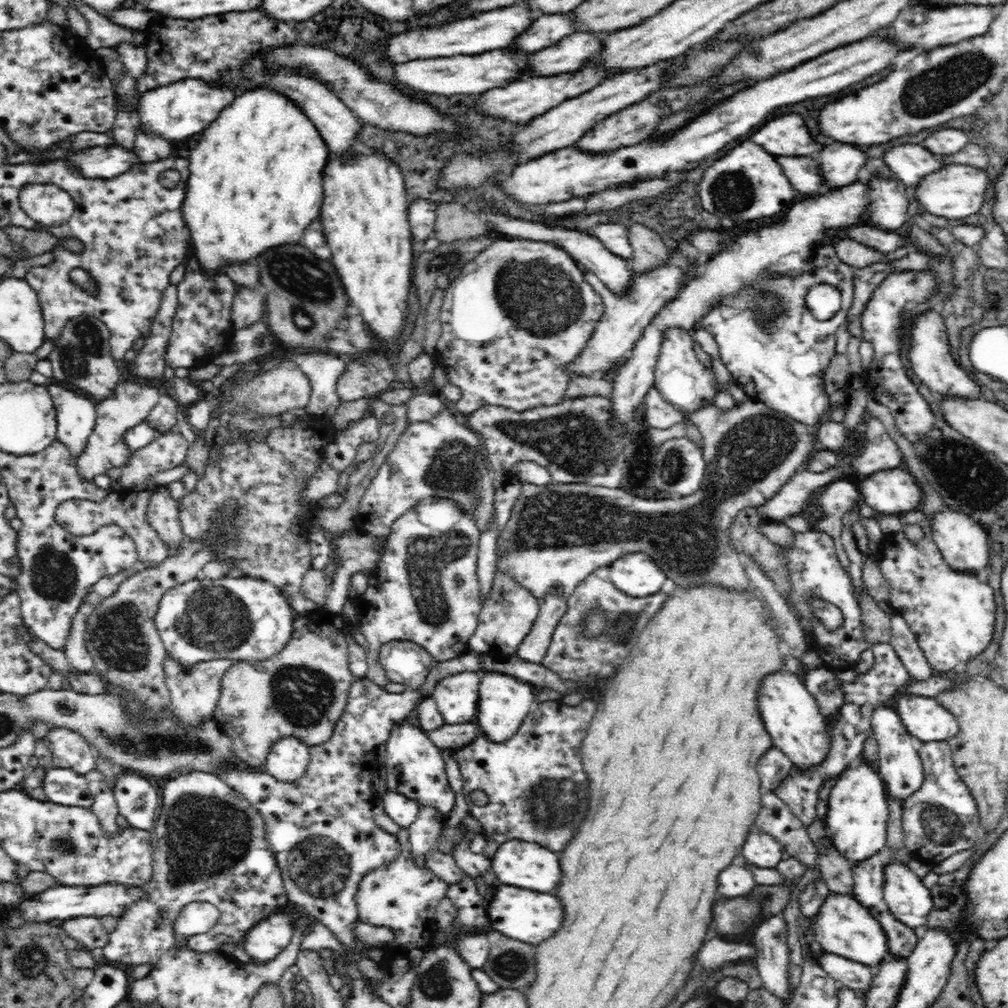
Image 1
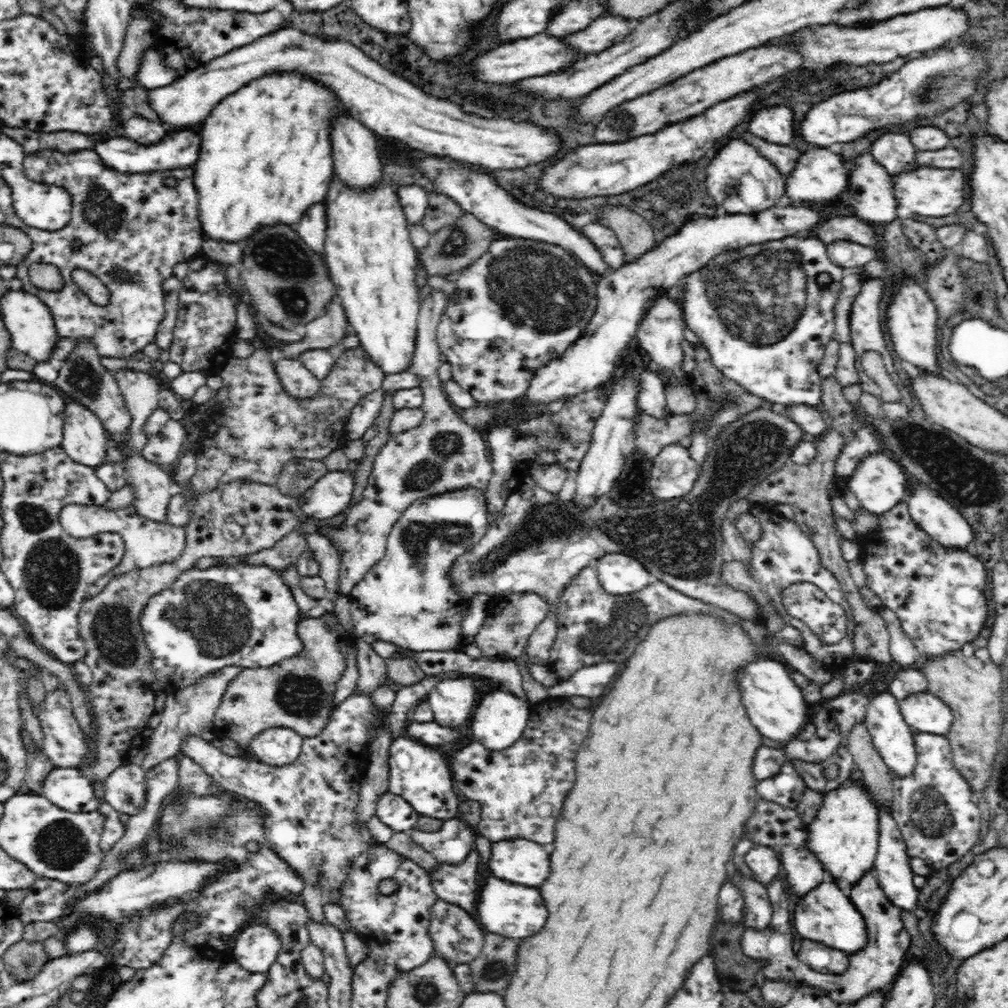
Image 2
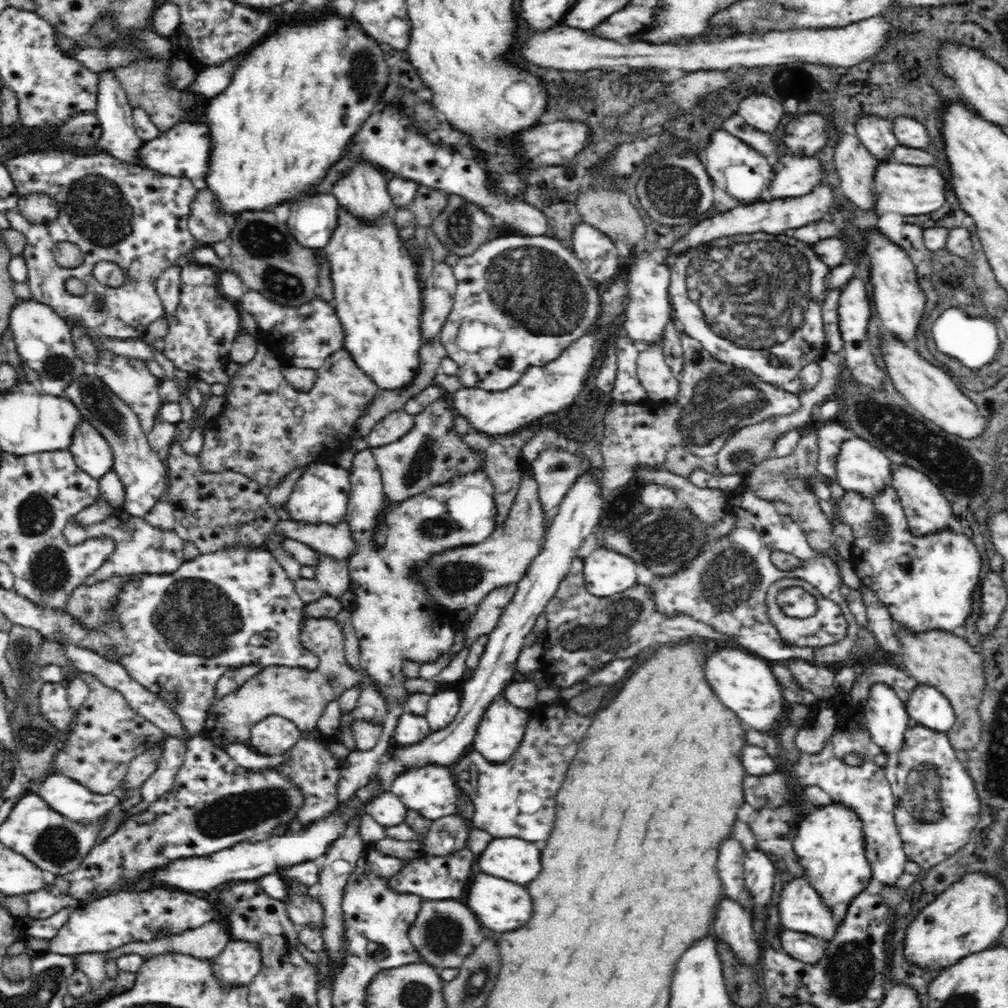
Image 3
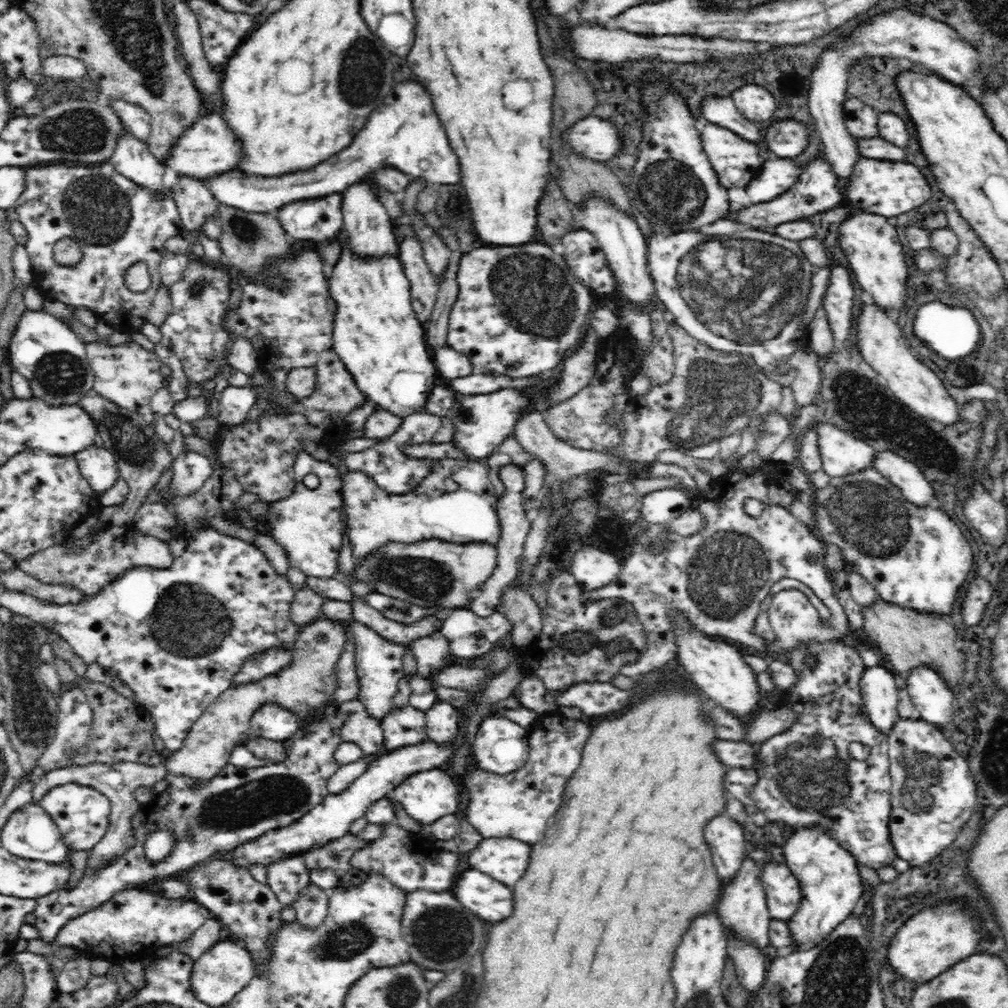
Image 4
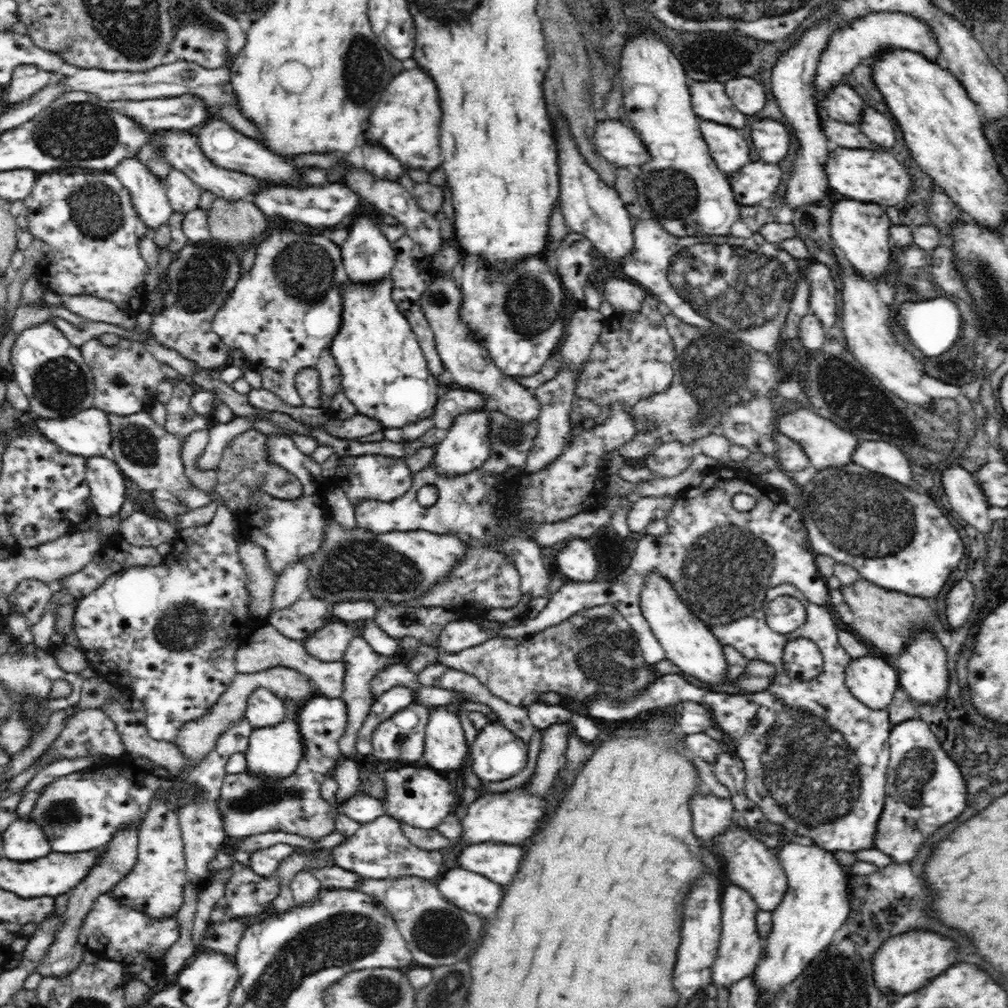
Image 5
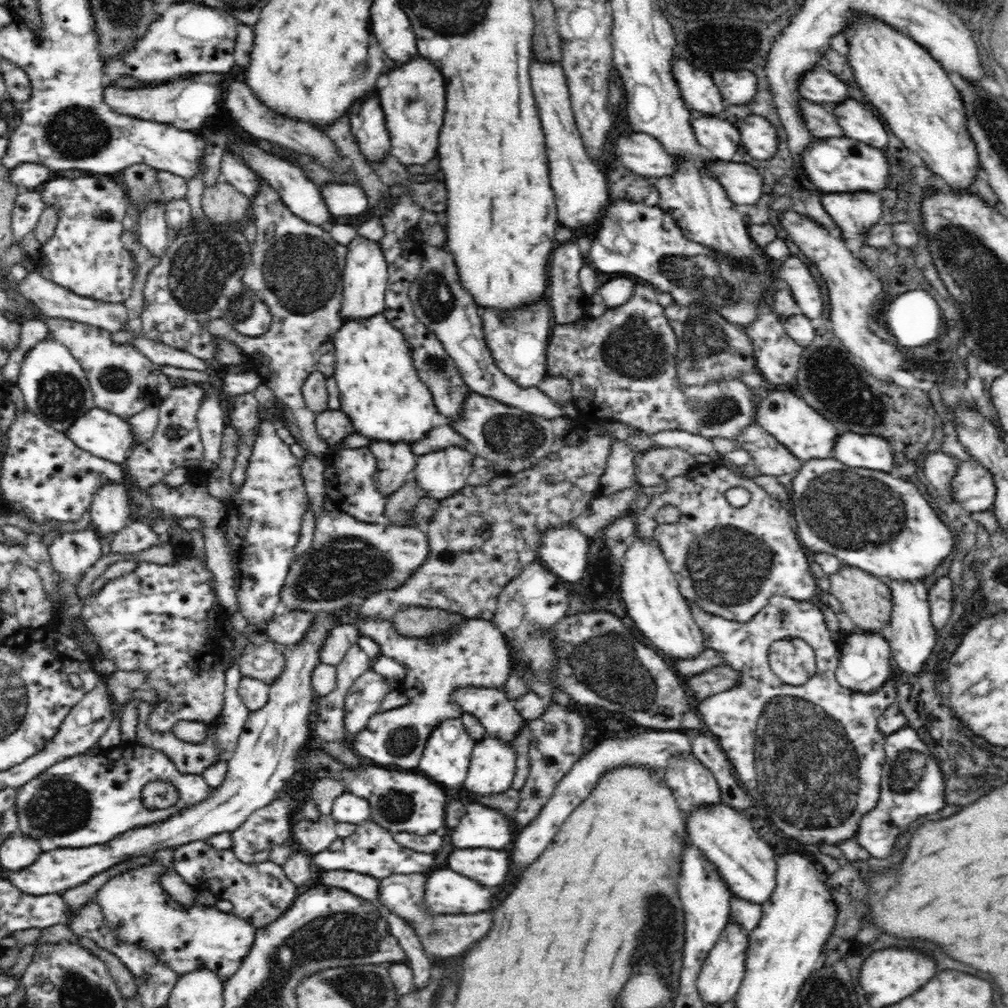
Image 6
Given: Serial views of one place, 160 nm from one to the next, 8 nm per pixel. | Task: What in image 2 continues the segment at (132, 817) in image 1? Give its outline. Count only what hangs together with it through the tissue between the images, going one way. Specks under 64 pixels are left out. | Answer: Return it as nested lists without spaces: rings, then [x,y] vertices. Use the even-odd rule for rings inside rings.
[[[126,765],[117,768],[103,786],[104,797],[114,810],[124,814],[136,814],[146,796],[146,775],[140,765]]]

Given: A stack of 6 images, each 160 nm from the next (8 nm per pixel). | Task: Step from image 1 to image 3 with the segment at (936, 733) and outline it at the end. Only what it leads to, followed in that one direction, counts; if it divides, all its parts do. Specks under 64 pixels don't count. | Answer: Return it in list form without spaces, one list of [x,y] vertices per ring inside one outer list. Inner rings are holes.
[[[919,683],[905,707],[911,723],[938,732],[948,732],[955,723],[955,712],[951,702],[938,689]]]

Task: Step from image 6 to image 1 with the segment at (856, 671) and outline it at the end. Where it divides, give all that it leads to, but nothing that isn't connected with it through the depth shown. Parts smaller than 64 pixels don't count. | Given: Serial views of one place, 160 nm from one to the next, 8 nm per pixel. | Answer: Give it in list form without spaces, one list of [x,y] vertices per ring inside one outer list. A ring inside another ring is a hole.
[[[890,707],[874,708],[870,728],[872,729],[871,736],[878,742],[877,769],[883,778],[887,792],[901,804],[902,800],[914,795],[914,792],[921,788],[922,782],[925,780],[923,762],[920,752],[918,752],[918,748],[921,748],[921,741],[907,731],[900,715]]]

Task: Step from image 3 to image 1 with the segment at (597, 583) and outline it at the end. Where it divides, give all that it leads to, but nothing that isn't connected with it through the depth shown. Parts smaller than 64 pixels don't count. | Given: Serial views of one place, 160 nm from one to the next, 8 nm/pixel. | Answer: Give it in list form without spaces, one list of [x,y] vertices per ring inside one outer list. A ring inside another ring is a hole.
[[[630,554],[622,556],[609,566],[610,583],[628,596],[656,595],[662,591],[667,579],[663,570],[646,554]]]

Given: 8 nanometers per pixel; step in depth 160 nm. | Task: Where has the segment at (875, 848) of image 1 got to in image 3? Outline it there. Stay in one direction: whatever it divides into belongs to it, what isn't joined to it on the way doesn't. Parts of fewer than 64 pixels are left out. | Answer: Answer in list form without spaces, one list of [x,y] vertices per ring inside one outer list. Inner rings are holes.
[[[830,803],[812,809],[805,812],[804,817],[805,819],[799,824],[797,836],[792,842],[798,863],[804,869],[804,878],[814,886],[818,895],[822,896],[822,903],[826,904],[830,911],[838,904],[849,906],[851,900],[854,900],[854,897],[858,896],[858,893],[861,893],[873,878],[870,863],[866,860],[862,820],[858,819],[858,814],[853,808],[844,807],[840,803]]]

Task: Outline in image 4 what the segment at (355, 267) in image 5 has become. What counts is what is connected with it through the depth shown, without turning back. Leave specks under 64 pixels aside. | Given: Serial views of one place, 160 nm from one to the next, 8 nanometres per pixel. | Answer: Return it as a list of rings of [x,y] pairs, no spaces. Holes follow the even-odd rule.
[[[356,183],[354,186],[350,185],[348,190],[344,190],[342,214],[344,214],[342,230],[348,233],[350,251],[358,256],[365,256],[366,259],[377,259],[384,255],[396,256],[398,245],[396,245],[394,232],[392,232],[394,221],[368,184]]]

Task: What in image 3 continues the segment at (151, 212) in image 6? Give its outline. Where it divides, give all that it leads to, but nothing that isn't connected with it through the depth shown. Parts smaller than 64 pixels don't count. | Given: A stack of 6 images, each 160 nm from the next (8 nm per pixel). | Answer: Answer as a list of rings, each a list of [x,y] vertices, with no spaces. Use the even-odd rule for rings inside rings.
[[[111,69],[98,74],[98,76],[100,82],[98,84],[97,110],[95,112],[102,126],[102,136],[98,140],[99,151],[108,152],[108,154],[124,161],[126,164],[144,167],[143,162],[141,162],[141,154],[139,154],[144,142],[135,132],[133,108],[129,104],[127,95]]]

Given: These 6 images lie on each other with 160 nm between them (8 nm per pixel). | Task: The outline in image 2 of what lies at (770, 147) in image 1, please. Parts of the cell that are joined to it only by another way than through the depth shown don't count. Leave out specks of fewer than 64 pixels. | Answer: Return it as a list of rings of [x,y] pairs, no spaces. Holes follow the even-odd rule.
[[[770,106],[754,112],[748,130],[768,143],[790,146],[794,142],[794,118],[786,106]]]

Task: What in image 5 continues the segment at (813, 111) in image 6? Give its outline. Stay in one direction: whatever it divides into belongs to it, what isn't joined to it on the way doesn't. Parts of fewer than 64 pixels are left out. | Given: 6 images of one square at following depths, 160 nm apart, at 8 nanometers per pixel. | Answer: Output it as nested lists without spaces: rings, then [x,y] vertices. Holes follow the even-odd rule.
[[[824,119],[822,131],[832,146],[843,146],[844,148],[869,148],[878,150],[878,145],[872,143],[863,135],[859,128],[853,124],[846,124],[839,120]]]

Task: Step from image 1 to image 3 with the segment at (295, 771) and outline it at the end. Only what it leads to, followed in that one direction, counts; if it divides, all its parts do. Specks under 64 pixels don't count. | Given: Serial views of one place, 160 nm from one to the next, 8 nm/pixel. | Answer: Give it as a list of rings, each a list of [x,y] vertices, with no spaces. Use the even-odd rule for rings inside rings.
[[[266,716],[251,731],[250,744],[258,753],[282,754],[290,750],[300,739],[301,730],[287,718]]]

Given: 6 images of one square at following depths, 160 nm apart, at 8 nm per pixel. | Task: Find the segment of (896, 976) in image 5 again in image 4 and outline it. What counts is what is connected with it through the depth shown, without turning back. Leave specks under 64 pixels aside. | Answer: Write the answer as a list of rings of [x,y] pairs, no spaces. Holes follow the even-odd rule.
[[[956,902],[921,910],[906,920],[890,940],[886,950],[888,965],[896,975],[910,982],[925,983],[946,972],[952,964],[974,954],[982,936],[980,928],[980,922]]]

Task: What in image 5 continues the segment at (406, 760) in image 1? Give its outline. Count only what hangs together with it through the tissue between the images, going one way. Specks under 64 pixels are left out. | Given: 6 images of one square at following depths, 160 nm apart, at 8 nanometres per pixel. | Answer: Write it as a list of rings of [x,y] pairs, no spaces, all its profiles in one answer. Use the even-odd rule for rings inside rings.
[[[400,767],[400,770],[388,769],[382,774],[385,796],[382,799],[384,815],[392,817],[400,824],[409,824],[421,830],[437,829],[452,810],[457,807],[456,794],[452,784],[438,776],[432,770]]]

